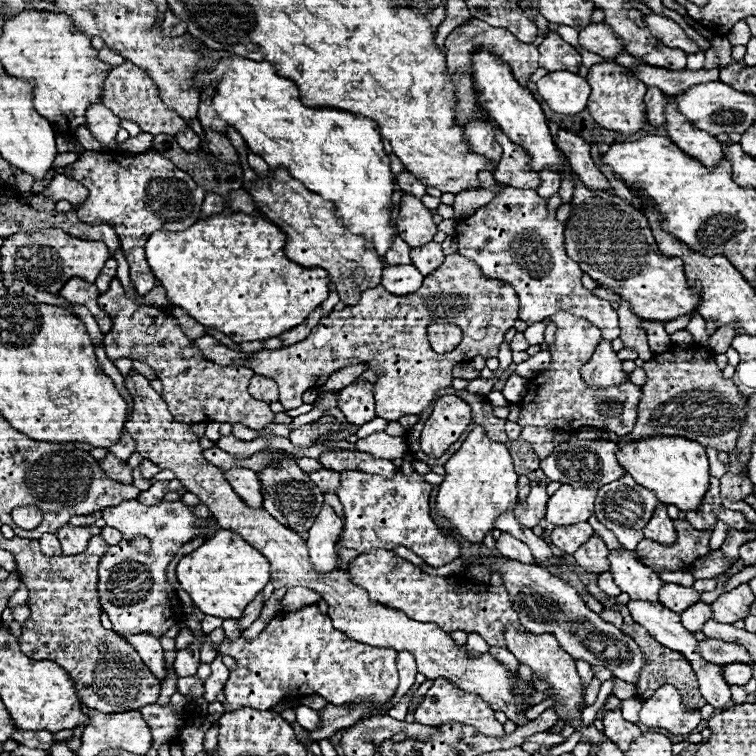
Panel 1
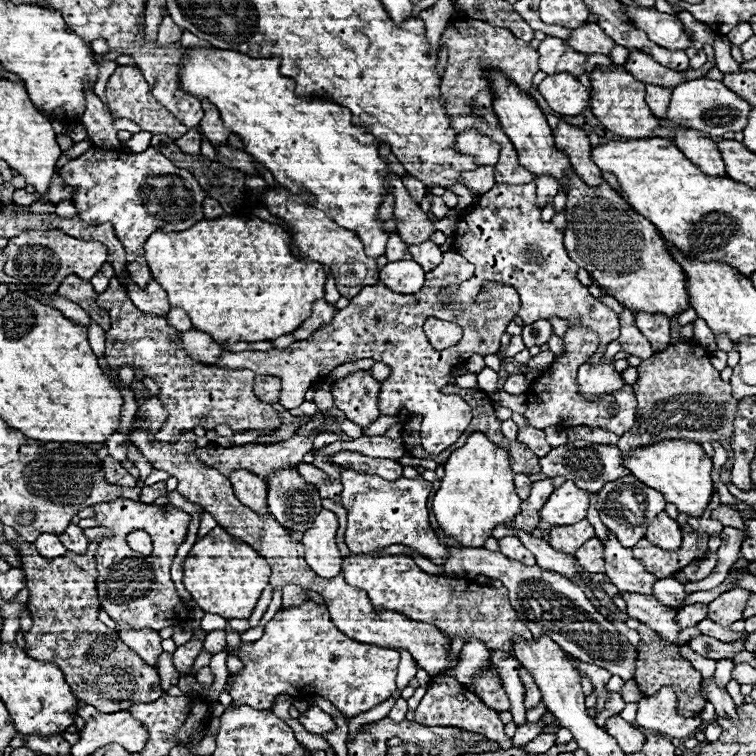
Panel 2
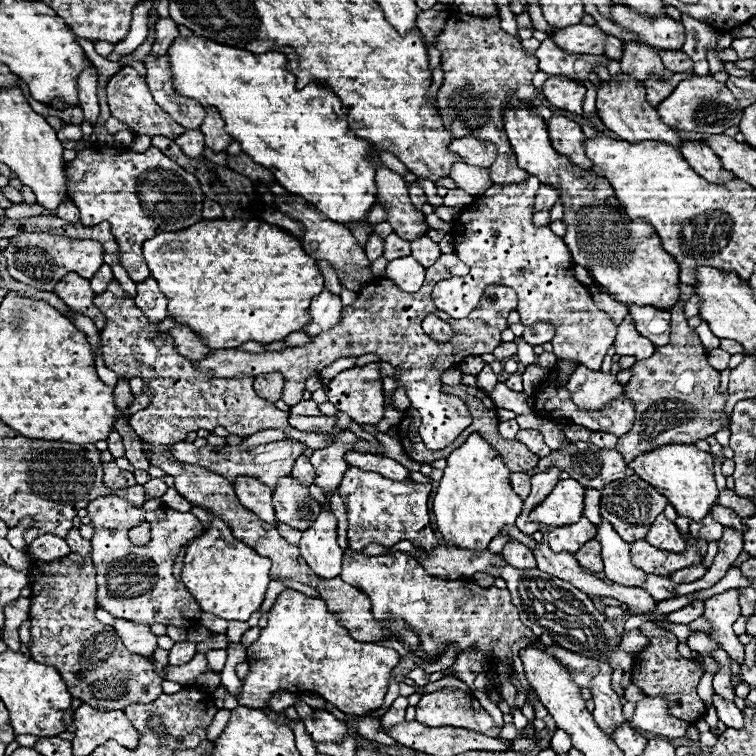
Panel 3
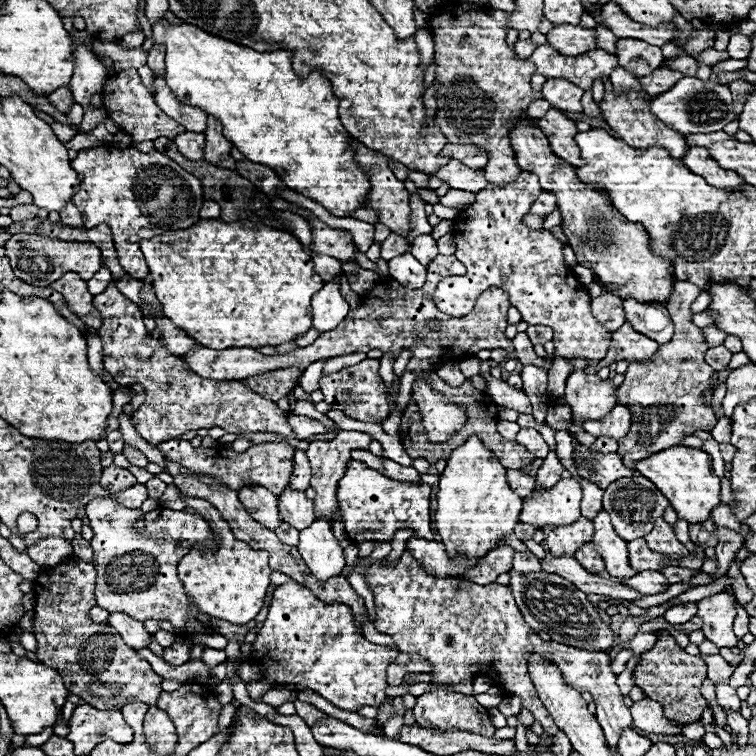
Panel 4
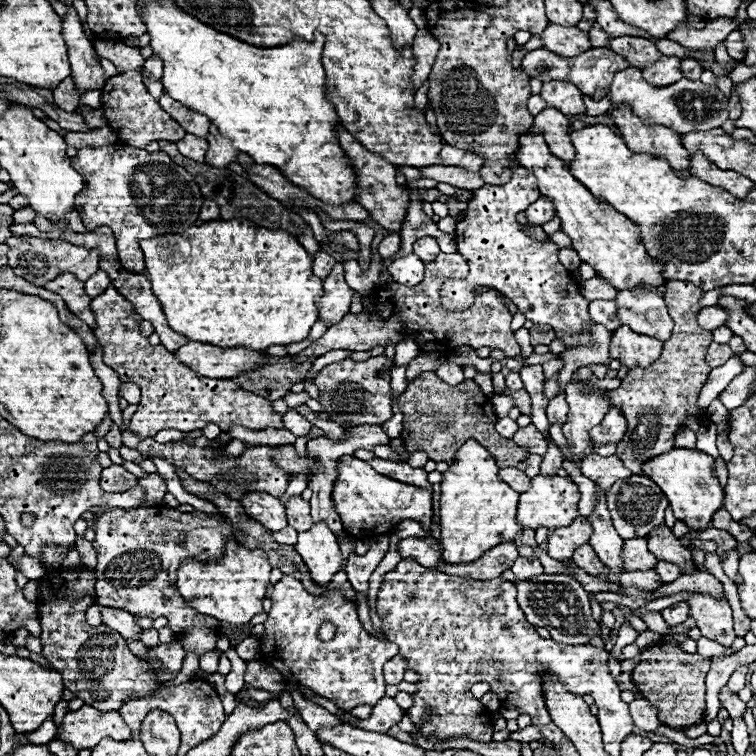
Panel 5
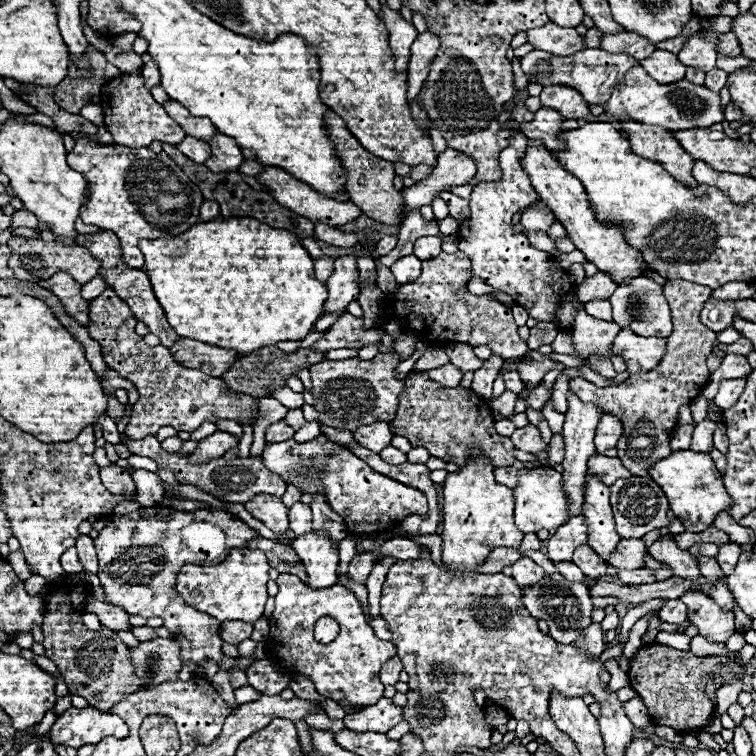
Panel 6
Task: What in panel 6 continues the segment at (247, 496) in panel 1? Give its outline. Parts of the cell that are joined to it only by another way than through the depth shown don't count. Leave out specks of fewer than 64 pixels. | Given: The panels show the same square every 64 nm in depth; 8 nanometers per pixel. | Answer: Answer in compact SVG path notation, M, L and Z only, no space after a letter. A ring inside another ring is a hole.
M260 494L246 504L246 510L278 536L288 532L288 508L282 504L282 500Z

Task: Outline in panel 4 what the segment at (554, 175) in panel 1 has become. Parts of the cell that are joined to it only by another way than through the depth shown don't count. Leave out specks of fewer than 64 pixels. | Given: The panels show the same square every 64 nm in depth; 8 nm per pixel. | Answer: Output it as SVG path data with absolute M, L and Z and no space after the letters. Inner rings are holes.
M542 192L540 196L538 196L538 200L530 206L530 210L528 210L528 214L538 214L538 216L548 216L548 214L552 214L556 210L556 198L550 194L550 192Z

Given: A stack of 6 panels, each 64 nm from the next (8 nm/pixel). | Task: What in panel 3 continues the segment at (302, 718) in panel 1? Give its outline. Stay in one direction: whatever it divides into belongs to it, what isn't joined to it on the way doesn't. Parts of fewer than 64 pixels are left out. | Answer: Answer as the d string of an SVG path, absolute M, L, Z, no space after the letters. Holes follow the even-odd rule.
M314 710L314 716L310 720L304 720L308 734L316 742L334 742L342 744L348 734L348 724L336 720L332 714L324 710Z

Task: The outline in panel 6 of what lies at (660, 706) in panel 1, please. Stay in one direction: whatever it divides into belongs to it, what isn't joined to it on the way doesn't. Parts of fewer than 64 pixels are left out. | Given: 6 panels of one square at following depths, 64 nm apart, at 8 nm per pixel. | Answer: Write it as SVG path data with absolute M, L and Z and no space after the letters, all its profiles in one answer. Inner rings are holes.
M636 696L636 698L632 698L632 700L628 700L628 702L624 702L624 714L632 720L632 724L634 726L642 726L642 724L646 724L646 722L650 722L650 716L648 716L648 710L646 710L646 706L644 706L644 702Z

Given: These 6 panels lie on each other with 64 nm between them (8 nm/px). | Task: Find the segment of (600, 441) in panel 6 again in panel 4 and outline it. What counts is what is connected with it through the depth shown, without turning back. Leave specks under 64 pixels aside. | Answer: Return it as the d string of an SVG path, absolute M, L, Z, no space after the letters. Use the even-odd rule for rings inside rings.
M616 404L608 412L608 416L604 416L604 420L588 422L584 424L584 430L592 436L608 436L608 438L620 440L630 430L630 412L622 404Z

